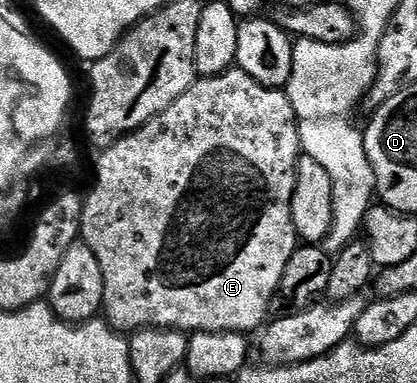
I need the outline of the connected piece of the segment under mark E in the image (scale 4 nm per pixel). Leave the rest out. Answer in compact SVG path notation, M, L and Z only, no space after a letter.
M238 68L223 70L220 74L215 74L209 78L201 77L185 94L178 96L178 100L174 100L174 104L170 104L170 108L166 108L158 117L151 118L148 123L144 126L139 126L131 134L117 137L109 146L112 147L109 150L102 151L100 159L96 162L96 183L93 184L92 191L86 194L84 198L84 211L80 217L80 238L90 248L90 252L94 252L94 256L98 256L98 264L102 264L102 272L104 273L104 308L102 314L108 325L113 330L121 332L143 330L145 326L167 326L191 332L192 334L238 333L247 335L249 333L248 330L257 329L256 331L259 331L269 317L268 305L278 288L278 280L282 280L282 272L286 270L286 264L298 245L296 229L292 223L292 197L294 196L294 188L296 187L296 171L298 169L298 159L302 154L302 147L300 144L298 119L294 108L290 104L287 93L283 89L271 90L269 86L258 84L252 76L246 76L246 72L242 72Z

